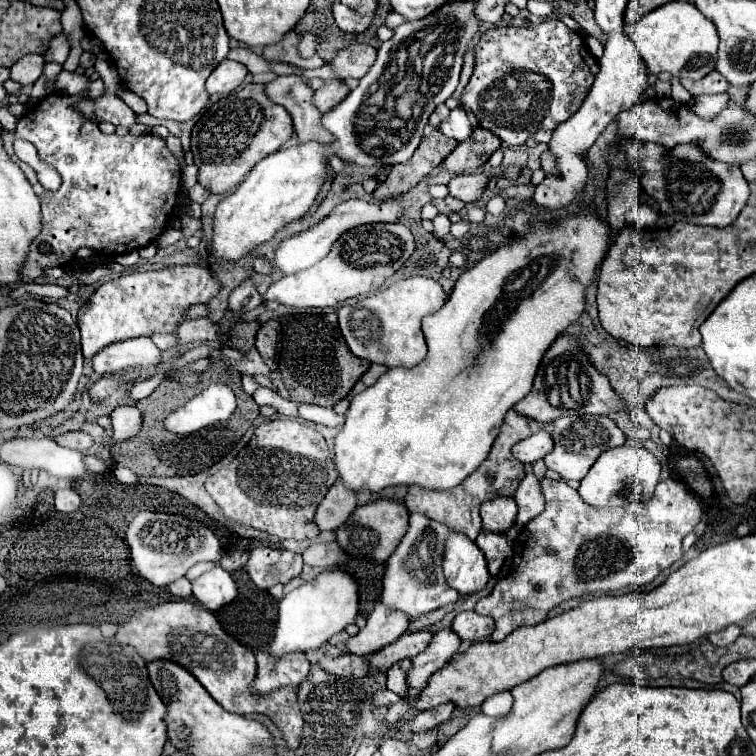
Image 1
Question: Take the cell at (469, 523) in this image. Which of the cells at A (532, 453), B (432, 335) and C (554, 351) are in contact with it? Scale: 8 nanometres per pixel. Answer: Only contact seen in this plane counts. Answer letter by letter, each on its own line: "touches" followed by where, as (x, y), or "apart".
A: touches (520, 441)
B: touches (473, 470)
C: touches (528, 417)

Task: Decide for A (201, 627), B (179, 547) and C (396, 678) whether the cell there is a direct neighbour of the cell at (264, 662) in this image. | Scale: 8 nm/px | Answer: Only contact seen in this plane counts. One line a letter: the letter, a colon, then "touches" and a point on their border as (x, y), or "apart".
A: touches (255, 676)
B: apart
C: apart

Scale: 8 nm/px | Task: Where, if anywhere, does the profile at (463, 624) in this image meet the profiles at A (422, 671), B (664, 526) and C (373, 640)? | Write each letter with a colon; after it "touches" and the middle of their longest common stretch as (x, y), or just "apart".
A: touches (456, 633)
B: touches (491, 617)
C: apart

